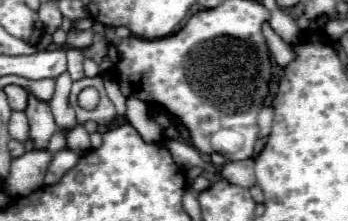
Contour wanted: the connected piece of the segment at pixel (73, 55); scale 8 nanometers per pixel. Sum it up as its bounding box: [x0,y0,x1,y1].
[66,49,84,81]

